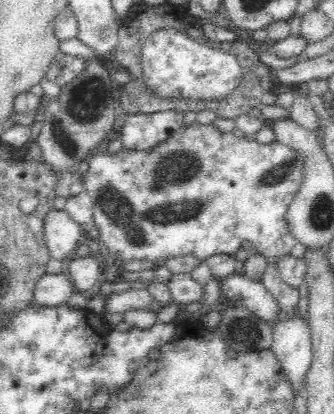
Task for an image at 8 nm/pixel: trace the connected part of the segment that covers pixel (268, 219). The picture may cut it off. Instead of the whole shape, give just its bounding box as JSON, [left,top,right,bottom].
[77,120,307,314]

